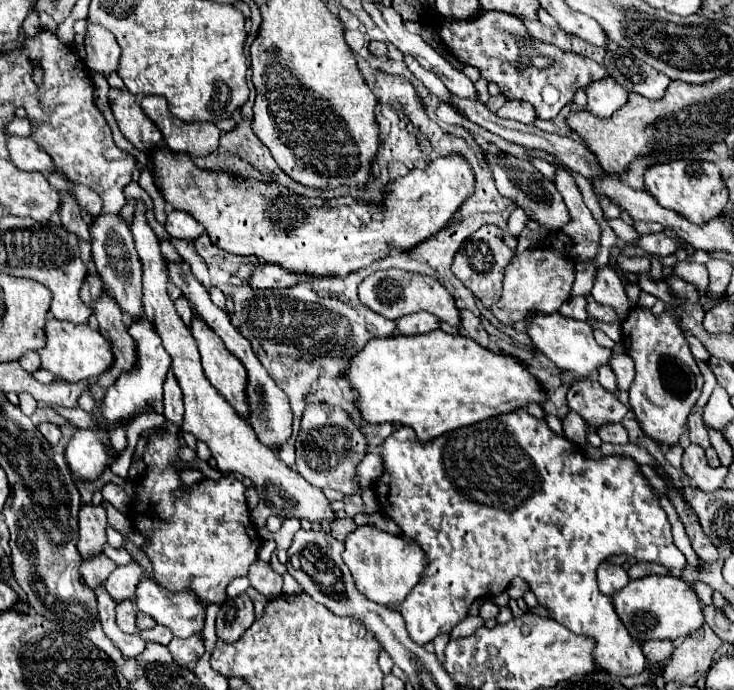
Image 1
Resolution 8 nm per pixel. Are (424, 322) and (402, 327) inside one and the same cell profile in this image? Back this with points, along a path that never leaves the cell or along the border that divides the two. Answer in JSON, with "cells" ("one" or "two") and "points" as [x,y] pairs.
{"cells":"one","points":[[414,320]]}

